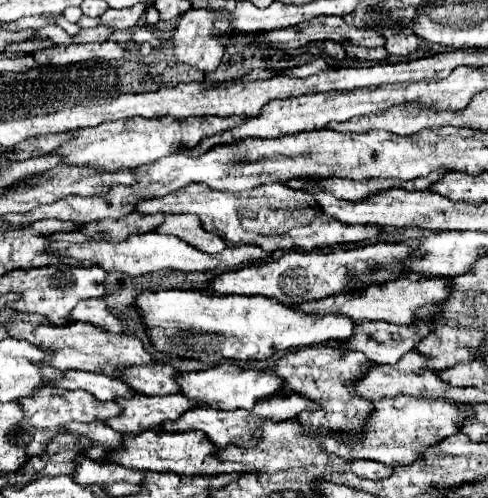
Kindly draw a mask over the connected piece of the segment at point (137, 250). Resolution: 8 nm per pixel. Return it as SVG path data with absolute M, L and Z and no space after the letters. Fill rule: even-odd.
M145 232L145 234L131 234L125 242L101 242L101 268L111 272L123 272L129 276L141 276L149 272L159 272L159 270L181 270L181 272L205 272L205 270L229 270L229 268L239 268L241 264L253 264L259 260L265 260L269 252L261 250L259 246L245 244L237 248L225 248L219 254L205 254L189 244L185 244L179 238L157 234L157 232Z

